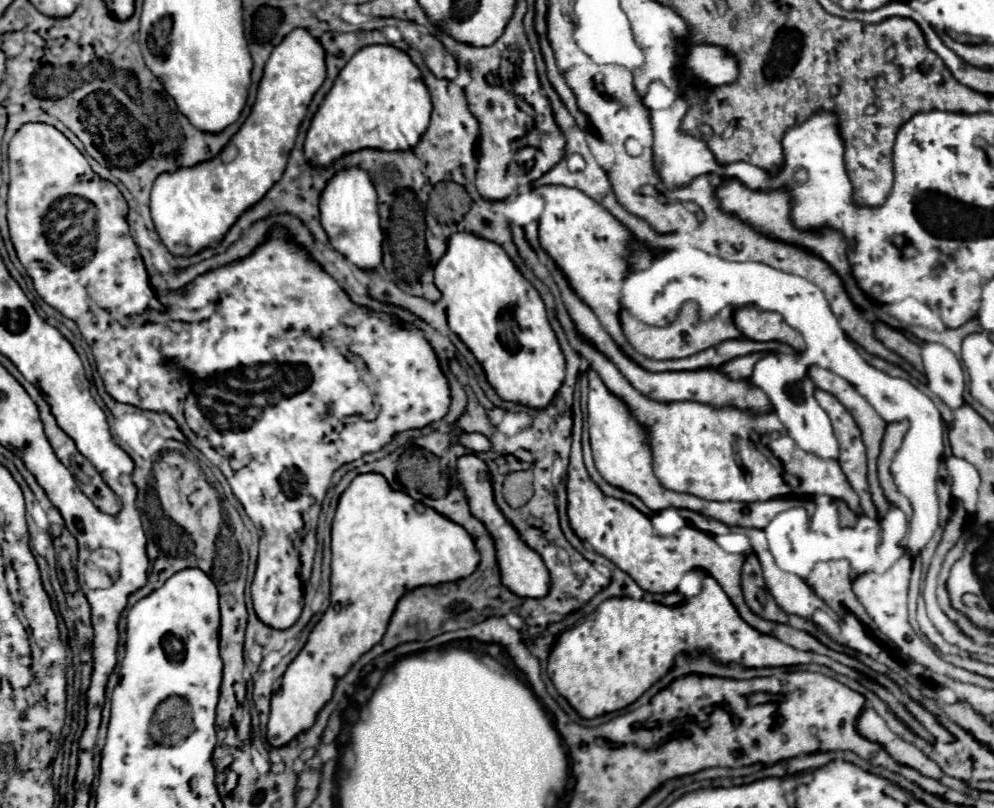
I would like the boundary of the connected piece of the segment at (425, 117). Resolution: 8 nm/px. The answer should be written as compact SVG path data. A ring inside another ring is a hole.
M391 44L361 48L339 72L305 138L305 158L311 166L329 166L335 158L363 150L413 148L429 126L431 94L411 56Z

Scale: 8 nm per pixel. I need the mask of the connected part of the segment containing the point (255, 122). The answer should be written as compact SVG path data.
M295 28L295 32L291 32L291 36L283 40L283 44L275 46L275 52L271 52L267 60L267 68L257 90L257 100L251 108L249 118L237 132L237 144L235 144L237 156L231 162L223 162L219 156L215 156L213 160L195 164L195 168L177 168L175 172L163 172L163 176L157 176L151 190L151 218L155 222L155 230L161 242L169 248L169 252L177 256L191 256L207 246L217 246L231 228L231 224L247 208L251 208L265 196L265 192L281 178L287 166L289 152L295 144L299 124L305 118L307 106L313 94L323 84L323 80L325 80L323 46L305 28Z

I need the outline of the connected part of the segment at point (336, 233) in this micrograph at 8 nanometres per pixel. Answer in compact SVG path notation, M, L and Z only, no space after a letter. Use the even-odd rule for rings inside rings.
M345 168L335 172L335 176L327 182L327 188L323 188L321 192L319 210L321 224L329 236L331 246L337 252L341 252L349 262L359 268L375 268L381 264L383 232L379 224L377 192L363 168Z

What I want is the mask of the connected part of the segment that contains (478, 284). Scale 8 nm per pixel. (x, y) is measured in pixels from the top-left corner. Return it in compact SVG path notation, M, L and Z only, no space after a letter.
M455 232L455 236L447 240L447 252L439 258L439 264L435 264L435 286L441 290L447 304L449 328L475 354L497 394L503 400L545 408L565 378L565 358L537 288L517 270L507 252L503 252L499 244L491 244L491 240L471 236L471 232Z

